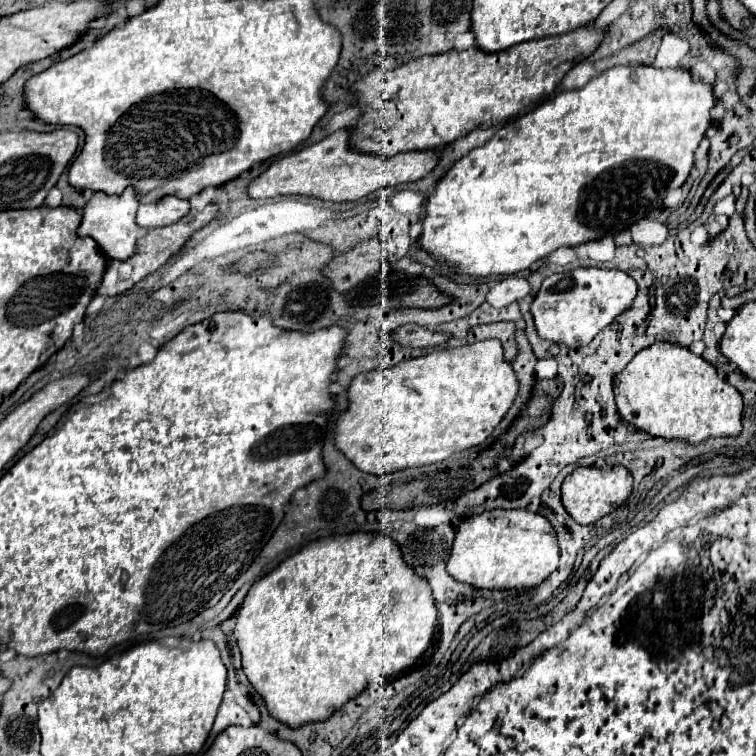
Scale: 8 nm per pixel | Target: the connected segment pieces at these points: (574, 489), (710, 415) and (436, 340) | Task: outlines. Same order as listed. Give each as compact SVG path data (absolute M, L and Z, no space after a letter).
M589 466L589 468L575 468L561 486L563 492L563 506L565 510L579 520L579 524L593 524L599 518L607 516L609 512L621 508L633 490L633 476L625 466Z
M655 342L637 352L615 376L613 392L621 418L651 436L699 444L709 436L737 436L741 432L743 398L739 390L719 376L715 366L673 342Z
M417 324L399 326L397 330L391 332L391 342L397 342L397 344L409 346L409 348L439 346L439 344L443 344L447 340L449 340L447 334L441 334L437 330L429 330L425 326L417 326Z

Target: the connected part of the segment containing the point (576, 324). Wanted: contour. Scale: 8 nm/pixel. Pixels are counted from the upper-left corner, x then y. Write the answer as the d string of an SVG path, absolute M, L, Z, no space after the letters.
M575 268L553 274L541 282L541 288L531 302L535 330L541 338L569 348L585 346L599 330L609 326L615 316L625 312L635 296L635 280L615 268Z

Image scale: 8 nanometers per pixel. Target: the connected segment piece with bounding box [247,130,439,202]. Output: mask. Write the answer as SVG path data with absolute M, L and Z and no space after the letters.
M339 130L321 142L315 142L303 150L297 150L281 160L275 160L261 176L249 186L251 198L277 198L277 196L307 196L325 202L355 202L383 186L397 186L415 182L427 176L439 160L437 152L403 152L393 158L381 158L375 154L359 154L349 146L349 130Z

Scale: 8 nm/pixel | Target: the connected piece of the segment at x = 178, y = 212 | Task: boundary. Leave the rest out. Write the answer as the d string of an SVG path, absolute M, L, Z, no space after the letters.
M167 196L155 204L139 204L135 220L143 228L161 228L161 226L169 226L171 222L181 220L189 212L189 208L191 206L187 200Z

